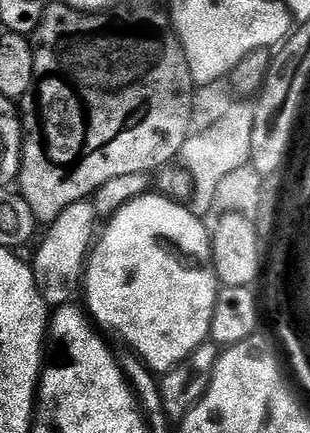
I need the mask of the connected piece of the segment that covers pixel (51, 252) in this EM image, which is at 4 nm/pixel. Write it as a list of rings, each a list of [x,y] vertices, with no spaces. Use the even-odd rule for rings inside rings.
[[[88,199],[78,201],[74,205],[66,205],[66,209],[58,213],[56,220],[47,224],[45,231],[48,232],[45,233],[36,256],[30,259],[30,266],[36,278],[36,288],[39,289],[45,304],[55,309],[71,304],[72,294],[81,290],[86,260],[98,231],[96,207]]]

